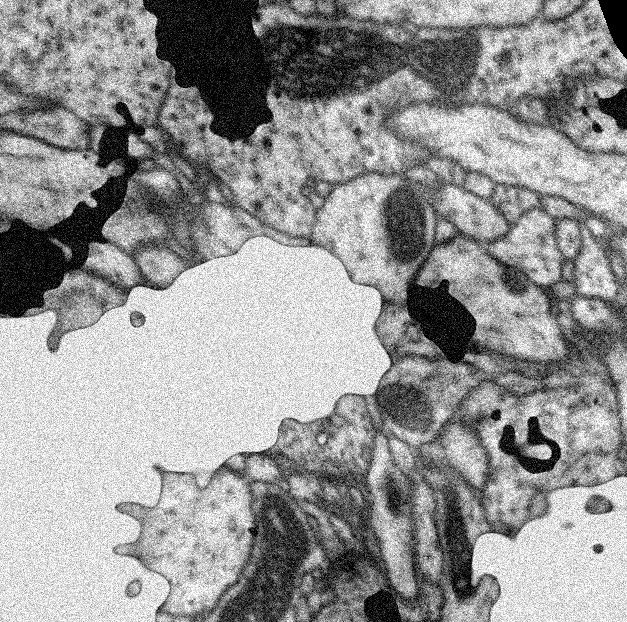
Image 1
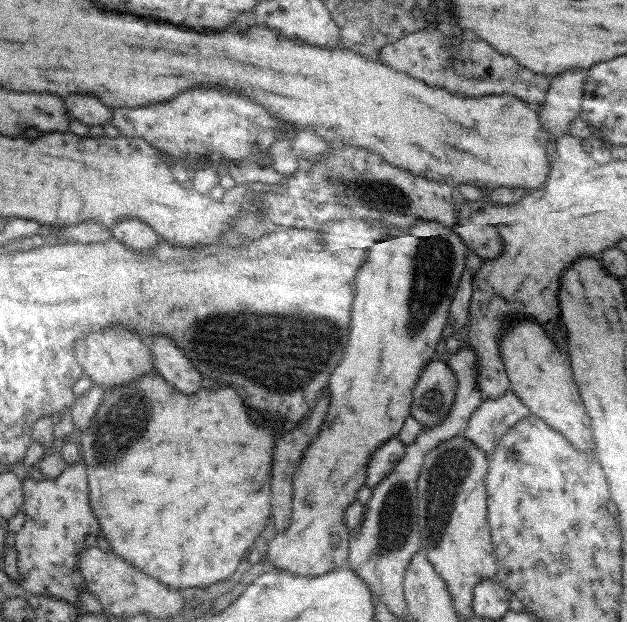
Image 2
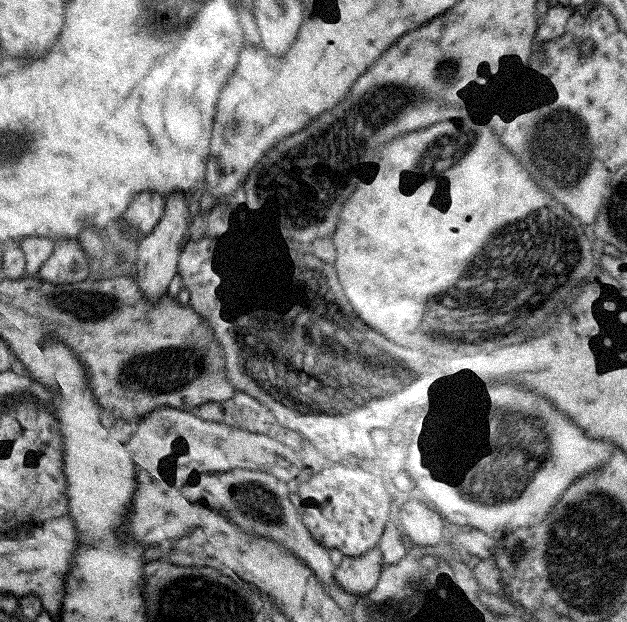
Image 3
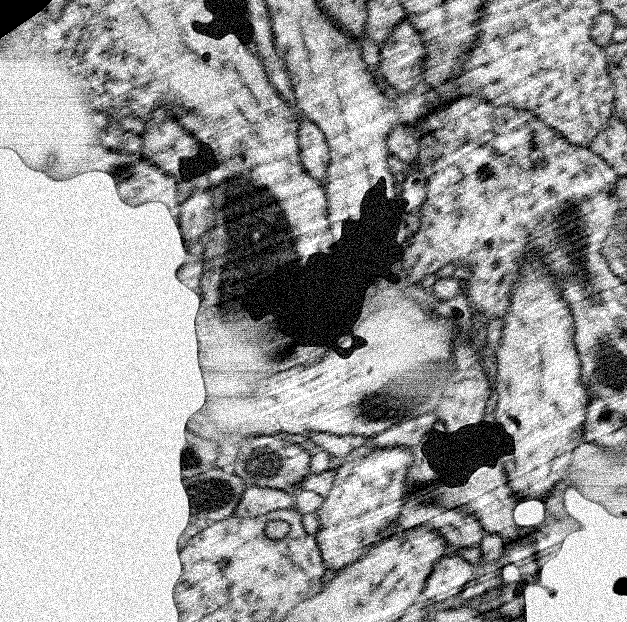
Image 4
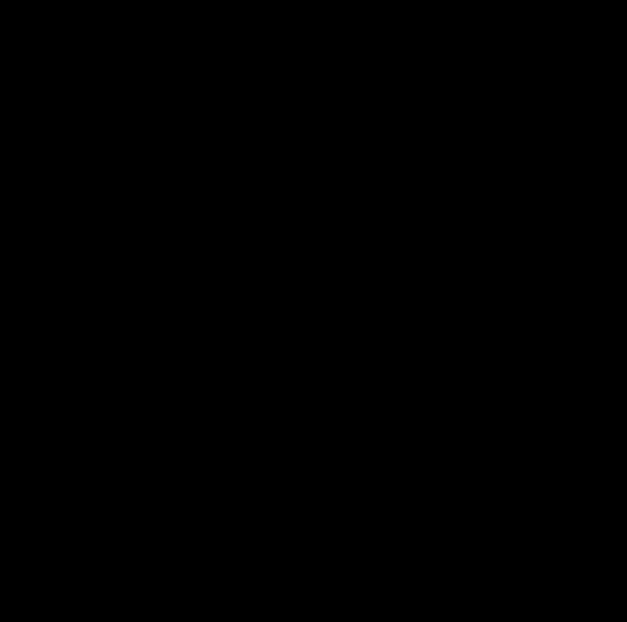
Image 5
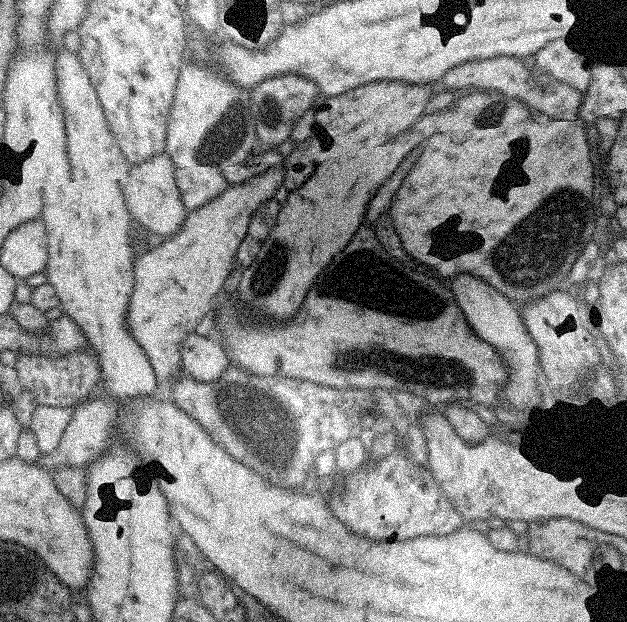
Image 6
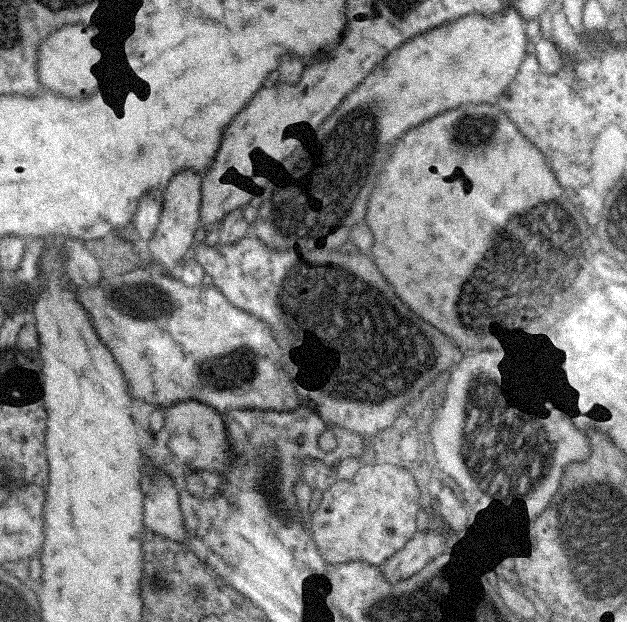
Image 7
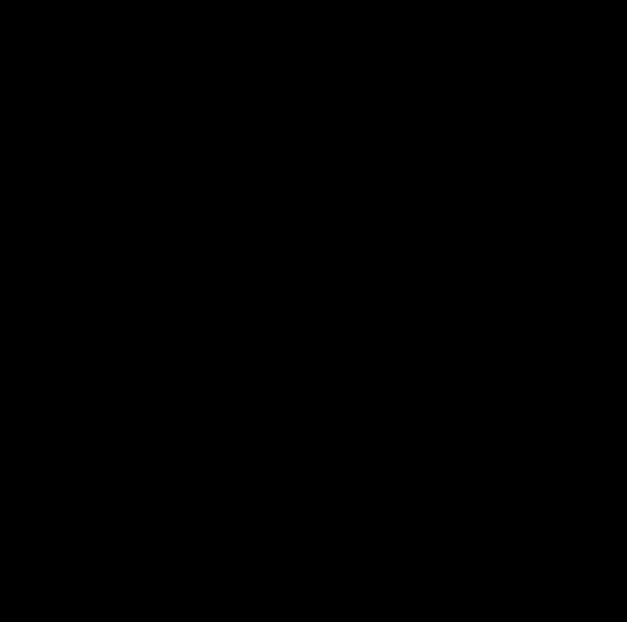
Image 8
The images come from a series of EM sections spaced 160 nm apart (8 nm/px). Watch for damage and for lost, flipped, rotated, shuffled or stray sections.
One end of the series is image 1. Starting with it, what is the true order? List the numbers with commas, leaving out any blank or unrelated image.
1, 4, 2, 6, 7, 3

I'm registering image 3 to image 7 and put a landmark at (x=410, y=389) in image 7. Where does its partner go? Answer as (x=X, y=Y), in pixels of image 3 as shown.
(x=367, y=398)

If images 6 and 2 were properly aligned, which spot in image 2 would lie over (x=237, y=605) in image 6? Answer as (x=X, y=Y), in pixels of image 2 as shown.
(x=334, y=17)

